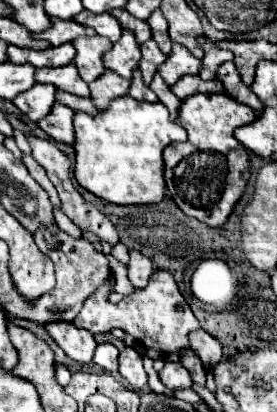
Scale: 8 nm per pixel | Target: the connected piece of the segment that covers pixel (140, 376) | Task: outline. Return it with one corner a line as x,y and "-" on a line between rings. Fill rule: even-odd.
126,347
122,353
120,353
120,375
130,383
132,389
140,391
146,387
146,371
142,367
142,357
136,349
132,347

